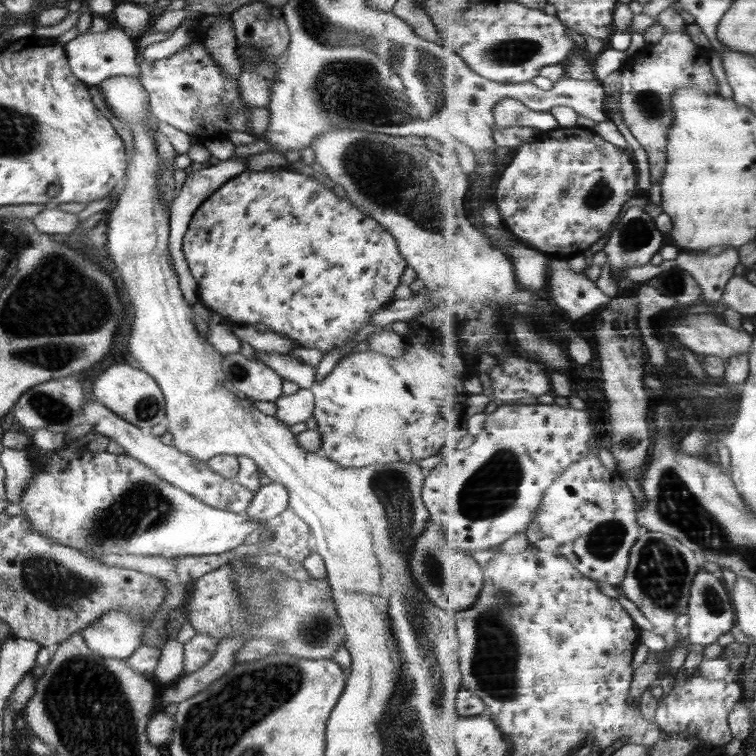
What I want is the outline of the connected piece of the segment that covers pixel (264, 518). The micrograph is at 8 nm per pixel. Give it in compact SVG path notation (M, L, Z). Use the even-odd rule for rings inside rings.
M279 483L261 486L254 493L249 508L244 513L246 517L267 524L289 507L288 491Z

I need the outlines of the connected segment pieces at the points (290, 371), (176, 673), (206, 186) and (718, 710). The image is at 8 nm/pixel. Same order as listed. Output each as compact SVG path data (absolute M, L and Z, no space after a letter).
M254 350L256 360L262 361L266 366L277 372L282 380L288 380L298 385L299 388L309 389L317 380L316 368L310 364L304 363L301 359L292 356L290 353L286 355L266 354L258 350Z
M168 638L167 645L161 650L158 664L154 669L158 686L175 683L184 675L182 668L184 668L183 644L174 638Z
M234 156L230 157L228 160L219 161L218 164L210 165L209 167L200 170L192 170L192 172L188 174L182 188L178 190L174 198L172 198L172 202L170 202L169 252L173 258L175 271L179 276L179 286L182 290L184 300L186 300L189 305L200 302L197 282L194 280L194 276L192 276L192 273L189 270L182 250L183 237L190 224L190 219L192 219L192 215L194 215L194 211L196 211L198 205L201 202L204 202L207 196L210 196L214 191L218 190L222 184L226 183L226 181L230 180L234 175L247 169L246 159L246 157Z
M695 648L688 655L682 675L679 676L672 694L660 702L657 723L663 728L666 737L669 734L687 734L693 738L700 738L706 743L717 747L725 747L734 742L734 734L730 726L730 714L740 702L743 702L744 687L740 678L710 679L702 676L702 663L705 655L702 649Z

